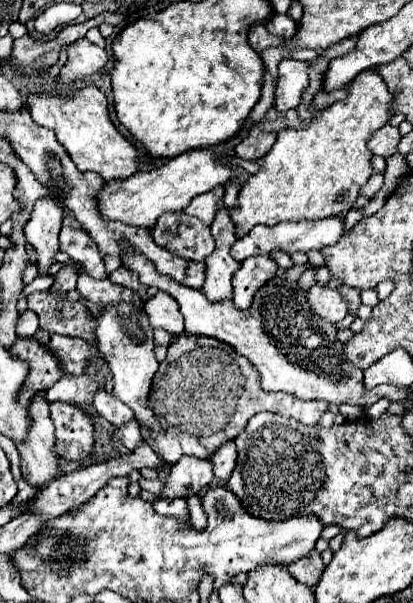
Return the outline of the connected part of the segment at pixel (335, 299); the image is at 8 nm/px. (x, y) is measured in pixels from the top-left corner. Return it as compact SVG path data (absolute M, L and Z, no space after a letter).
M314 284L306 292L306 300L310 304L310 310L316 316L320 316L320 318L324 318L326 322L332 322L332 324L340 322L348 314L348 304L336 288Z

